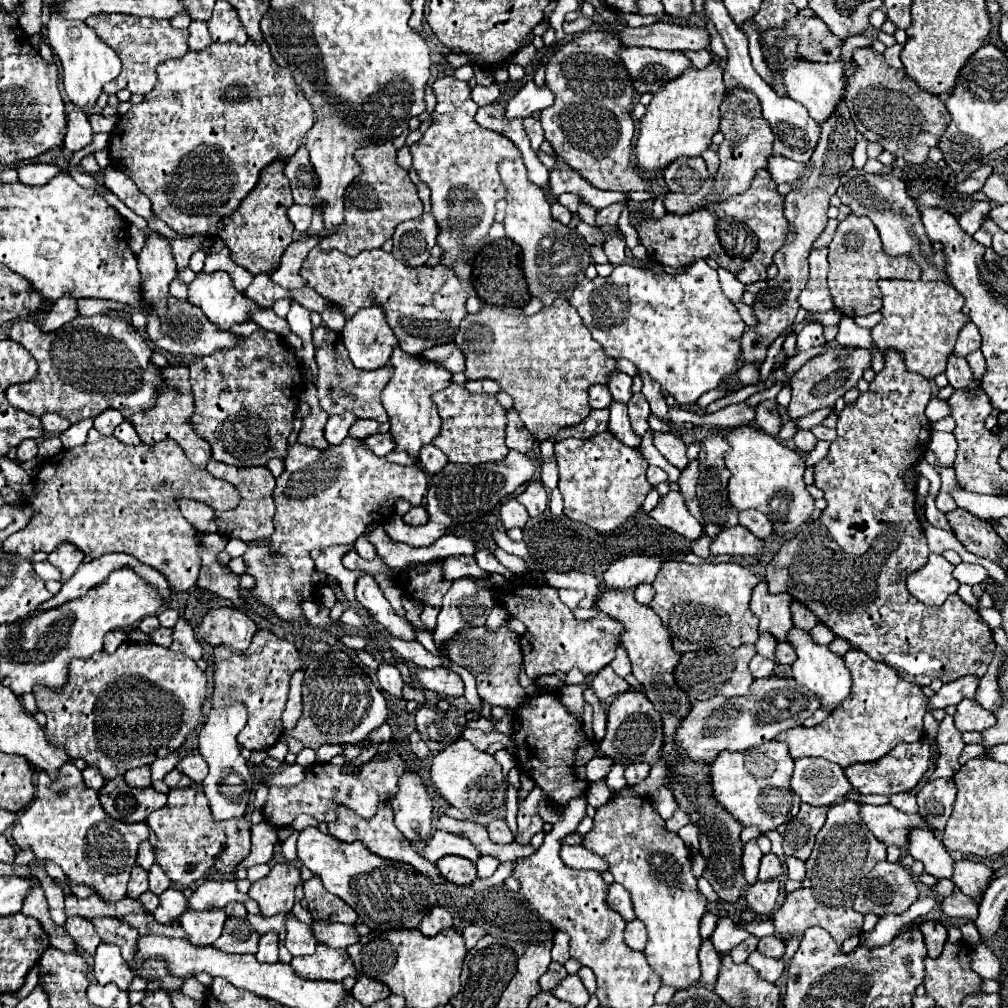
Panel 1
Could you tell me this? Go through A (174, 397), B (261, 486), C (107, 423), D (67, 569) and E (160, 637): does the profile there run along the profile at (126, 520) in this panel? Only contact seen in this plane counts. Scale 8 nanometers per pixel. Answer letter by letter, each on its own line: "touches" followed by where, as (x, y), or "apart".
A: touches (181, 449)
B: touches (226, 482)
C: touches (101, 432)
D: touches (71, 543)
E: apart

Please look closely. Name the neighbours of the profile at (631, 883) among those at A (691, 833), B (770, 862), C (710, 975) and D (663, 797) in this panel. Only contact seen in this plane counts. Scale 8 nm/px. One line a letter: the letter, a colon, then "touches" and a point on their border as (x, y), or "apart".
A: touches (684, 843)
B: apart
C: touches (698, 962)
D: touches (656, 809)

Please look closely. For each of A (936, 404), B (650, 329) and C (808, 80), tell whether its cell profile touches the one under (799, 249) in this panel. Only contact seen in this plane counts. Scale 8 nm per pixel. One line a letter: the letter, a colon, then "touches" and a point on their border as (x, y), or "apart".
A: apart
B: touches (740, 345)
C: touches (833, 112)

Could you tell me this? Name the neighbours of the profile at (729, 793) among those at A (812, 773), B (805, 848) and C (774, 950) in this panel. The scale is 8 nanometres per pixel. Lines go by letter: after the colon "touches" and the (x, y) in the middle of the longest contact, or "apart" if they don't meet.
A: touches (791, 786)
B: touches (792, 817)
C: apart

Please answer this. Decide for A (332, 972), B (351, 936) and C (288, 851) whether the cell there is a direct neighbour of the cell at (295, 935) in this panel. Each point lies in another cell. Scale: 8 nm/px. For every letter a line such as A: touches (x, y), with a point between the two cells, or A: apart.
A: touches (307, 954)
B: touches (314, 936)
C: apart

